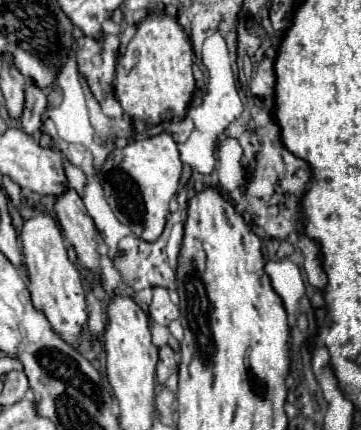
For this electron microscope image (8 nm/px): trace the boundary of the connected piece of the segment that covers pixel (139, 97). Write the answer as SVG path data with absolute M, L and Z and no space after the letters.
M149 12L137 26L135 36L129 40L123 54L117 58L117 74L115 74L115 94L127 114L135 120L143 120L145 124L159 124L165 118L183 118L187 106L195 92L195 78L191 72L193 66L193 46L189 34L179 24L179 20L171 14L163 12Z

